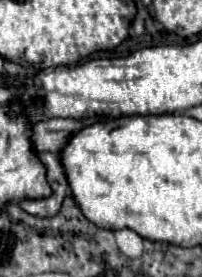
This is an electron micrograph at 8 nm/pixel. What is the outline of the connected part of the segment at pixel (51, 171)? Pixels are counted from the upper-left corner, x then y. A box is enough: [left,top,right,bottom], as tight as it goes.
[38,153,66,207]

